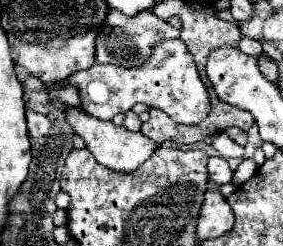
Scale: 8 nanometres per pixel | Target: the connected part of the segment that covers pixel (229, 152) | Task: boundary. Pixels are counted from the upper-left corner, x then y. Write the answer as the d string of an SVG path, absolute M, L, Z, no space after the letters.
M221 133L219 135L213 135L213 143L211 145L225 159L229 159L229 157L243 157L243 147L237 145L237 143L233 143L227 135L221 135Z

